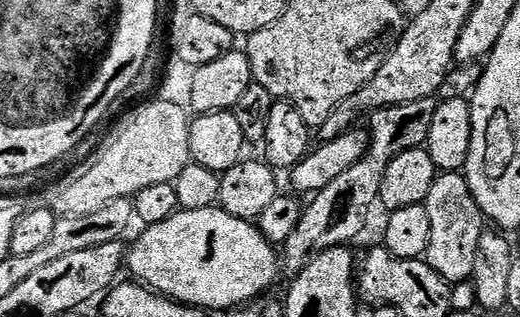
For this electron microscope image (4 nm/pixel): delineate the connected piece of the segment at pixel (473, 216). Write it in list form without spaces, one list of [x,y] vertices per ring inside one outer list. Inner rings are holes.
[[[438,173],[423,205],[427,216],[431,216],[431,240],[424,252],[429,266],[435,268],[435,272],[439,272],[439,276],[443,276],[451,284],[468,283],[473,276],[479,240],[487,230],[487,219],[481,213],[464,173]]]

